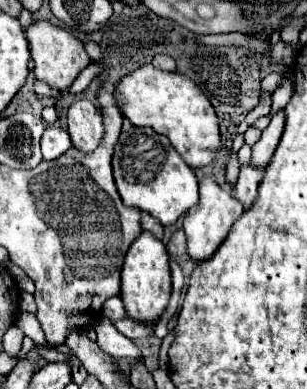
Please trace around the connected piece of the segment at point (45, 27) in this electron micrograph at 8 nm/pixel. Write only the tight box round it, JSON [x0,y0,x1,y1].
[25,19,89,89]

